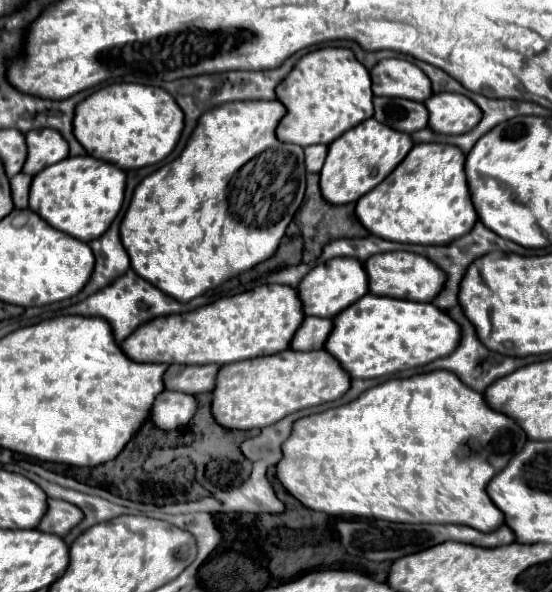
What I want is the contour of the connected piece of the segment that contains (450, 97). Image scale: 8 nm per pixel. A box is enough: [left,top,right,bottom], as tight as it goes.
[426,92,482,134]

